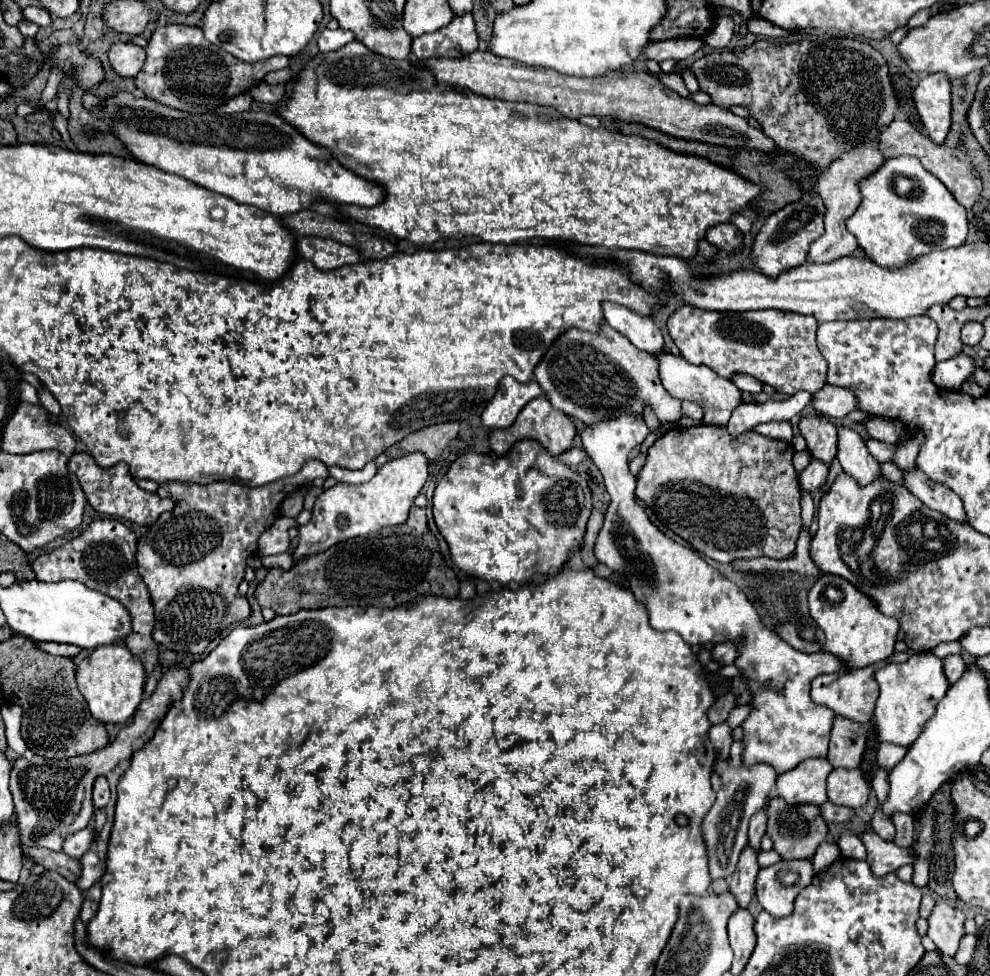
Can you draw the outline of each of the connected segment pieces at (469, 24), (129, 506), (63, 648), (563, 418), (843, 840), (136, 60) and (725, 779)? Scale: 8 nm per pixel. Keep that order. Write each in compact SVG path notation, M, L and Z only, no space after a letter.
M472 14L454 18L448 28L436 32L436 36L420 36L412 42L412 54L418 60L428 58L462 58L476 52L480 46L478 34L474 30Z
M78 452L70 458L68 468L76 474L88 504L96 512L102 512L102 514L108 514L108 516L114 516L114 518L126 518L126 520L130 520L134 524L140 524L140 526L148 526L148 524L154 524L162 512L174 508L174 502L170 498L162 500L152 492L140 490L136 486L136 482L132 480L132 476L128 474L128 466L124 462L112 466L110 470L104 470L94 462L94 458L90 454Z
M42 642L42 644L36 644L36 646L42 648L44 652L52 654L52 656L66 656L66 658L74 658L74 656L78 656L82 652L78 646L58 644L58 642Z
M540 396L540 398L534 398L530 400L522 412L518 414L516 422L512 424L512 428L506 428L506 430L492 430L490 432L490 446L492 450L498 454L498 456L506 456L508 450L520 442L520 440L536 440L540 442L552 456L558 456L566 450L570 450L574 446L574 438L576 438L576 424L570 420L570 416L566 416L564 412L552 408L552 404L548 402L546 396Z
M844 830L838 838L838 848L842 852L842 856L846 858L856 858L856 860L864 860L864 844L860 840L860 832L852 832L852 830Z
M116 42L110 46L108 60L116 74L134 78L136 72L140 72L144 64L144 48L132 44L132 42Z
M718 760L714 764L714 772L722 778L722 788L716 794L716 802L712 804L710 812L702 820L702 836L706 842L708 866L712 878L728 878L736 870L736 860L742 848L748 844L748 822L754 812L758 812L774 786L776 772L772 772L766 764L756 764L756 768L734 768L728 762Z

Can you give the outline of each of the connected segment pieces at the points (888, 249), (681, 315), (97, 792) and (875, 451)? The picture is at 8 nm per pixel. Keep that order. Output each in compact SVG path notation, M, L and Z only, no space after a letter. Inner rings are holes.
M914 156L888 158L884 164L858 182L862 202L846 220L846 228L858 238L860 248L880 266L898 266L920 254L962 246L968 234L966 210L954 200L948 188L932 176ZM894 176L906 176L914 182L916 196L898 196L892 190Z
M682 306L668 318L668 332L690 364L704 364L724 378L748 374L788 396L798 390L814 394L824 386L828 366L816 346L816 328L814 316L780 310L712 312Z
M98 776L96 782L94 782L94 792L92 792L92 798L94 798L94 806L96 808L104 808L110 800L110 790L108 790L108 782L104 776Z
M866 440L866 446L870 450L870 454L878 460L878 462L890 462L894 452L896 452L896 446L892 444L884 444L884 442L878 442L878 440Z

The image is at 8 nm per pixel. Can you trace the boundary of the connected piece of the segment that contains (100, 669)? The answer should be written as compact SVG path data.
M110 644L100 646L90 652L78 666L76 666L76 682L78 690L82 692L84 700L88 702L90 714L100 722L112 722L112 724L126 724L132 714L136 712L142 692L144 692L144 668L132 660L132 654L126 646Z

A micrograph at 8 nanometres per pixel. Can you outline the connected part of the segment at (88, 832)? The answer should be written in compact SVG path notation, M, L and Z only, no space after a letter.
M92 826L76 832L65 839L62 847L62 851L72 858L82 858L84 852L88 852L92 848L92 842L94 842L94 830Z

